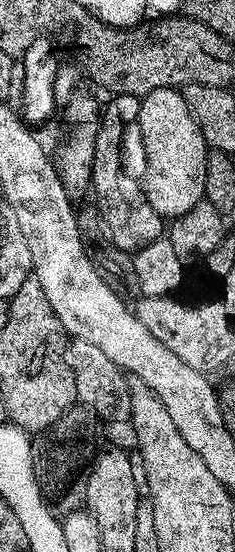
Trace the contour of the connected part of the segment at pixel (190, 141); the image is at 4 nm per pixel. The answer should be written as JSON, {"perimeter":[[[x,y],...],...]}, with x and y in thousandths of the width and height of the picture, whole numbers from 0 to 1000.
{"perimeter":[[[694,158],[626,168],[600,181],[591,212],[574,225],[579,236],[600,236],[600,266],[617,272],[617,324],[609,344],[643,379],[706,399],[757,397],[796,379],[860,366],[872,357],[872,330],[881,328],[881,284],[894,266],[872,261],[864,241],[813,205],[796,197],[796,183],[749,158]]]}

